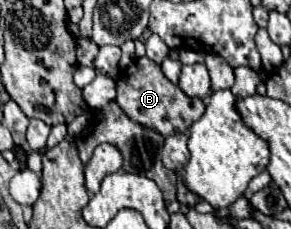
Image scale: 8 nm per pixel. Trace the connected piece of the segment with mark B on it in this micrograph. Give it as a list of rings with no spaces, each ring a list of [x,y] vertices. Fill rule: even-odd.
[[[147,56],[135,60],[129,68],[121,70],[115,102],[121,106],[121,110],[125,110],[125,114],[129,114],[129,118],[133,118],[133,122],[157,130],[165,138],[187,132],[191,124],[197,122],[197,118],[201,118],[201,114],[205,112],[205,104],[199,98],[185,96],[183,90],[177,84],[169,82],[163,76],[161,68],[153,64]]]

